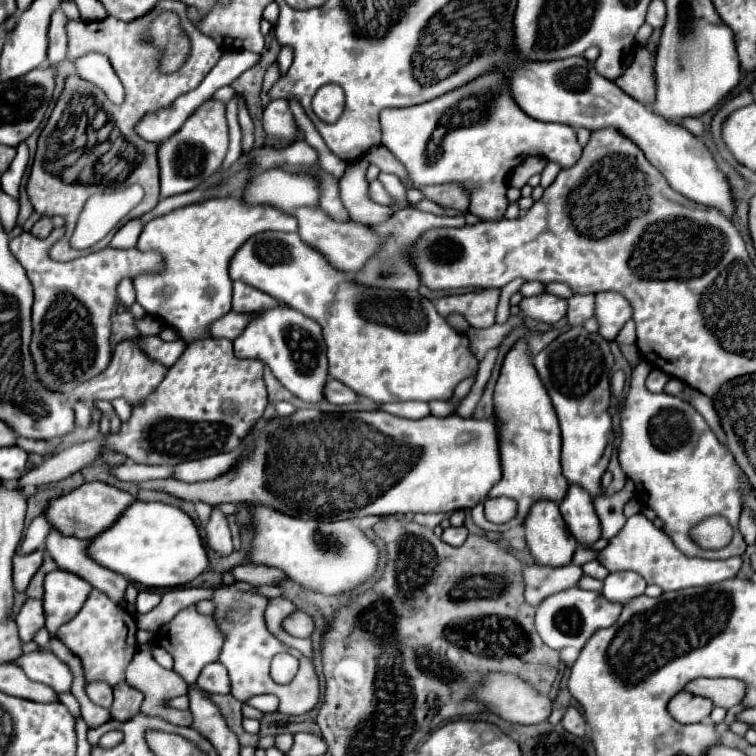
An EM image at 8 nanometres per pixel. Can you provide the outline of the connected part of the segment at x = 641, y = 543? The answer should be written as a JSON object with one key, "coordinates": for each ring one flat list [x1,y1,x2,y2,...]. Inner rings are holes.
{"coordinates":[[642,513,632,515,620,533,610,539,610,543,598,551,598,563,602,563,610,573,614,571,636,571,644,577,648,585,658,585,662,591,678,591,686,587,704,587,718,581,734,579,742,567,740,557,730,557,722,561,714,559,700,559,700,557,686,557,682,551,676,549,674,541,666,537,662,529,658,529,650,519]]}

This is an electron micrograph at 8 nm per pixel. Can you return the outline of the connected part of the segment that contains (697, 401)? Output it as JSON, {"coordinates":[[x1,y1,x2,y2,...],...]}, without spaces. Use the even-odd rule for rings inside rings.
{"coordinates":[[687,385,684,387,682,395,686,401,688,401,704,417,720,442,727,446,726,435,720,426,712,399,690,388]]}

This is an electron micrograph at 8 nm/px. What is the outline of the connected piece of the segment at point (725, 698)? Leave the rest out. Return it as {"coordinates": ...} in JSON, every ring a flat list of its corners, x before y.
{"coordinates":[[696,679,686,685,686,691,712,699,716,707,730,709,742,701,746,687,738,679]]}

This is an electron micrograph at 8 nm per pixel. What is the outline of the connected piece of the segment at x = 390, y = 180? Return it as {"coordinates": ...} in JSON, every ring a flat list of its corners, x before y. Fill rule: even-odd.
{"coordinates":[[380,173,378,175,378,181,386,187,386,191,396,199,396,205,392,207,394,211,398,209,404,209,406,207,406,187,398,181,398,177,394,175,388,175,388,173]]}

